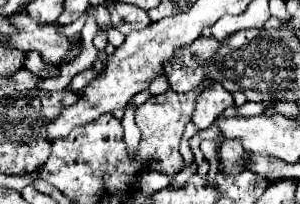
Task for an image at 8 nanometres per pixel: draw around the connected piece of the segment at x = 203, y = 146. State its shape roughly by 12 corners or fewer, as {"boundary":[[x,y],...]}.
{"boundary":[[204,140],[200,150],[209,162],[207,182],[213,182],[218,173],[219,144]]}

